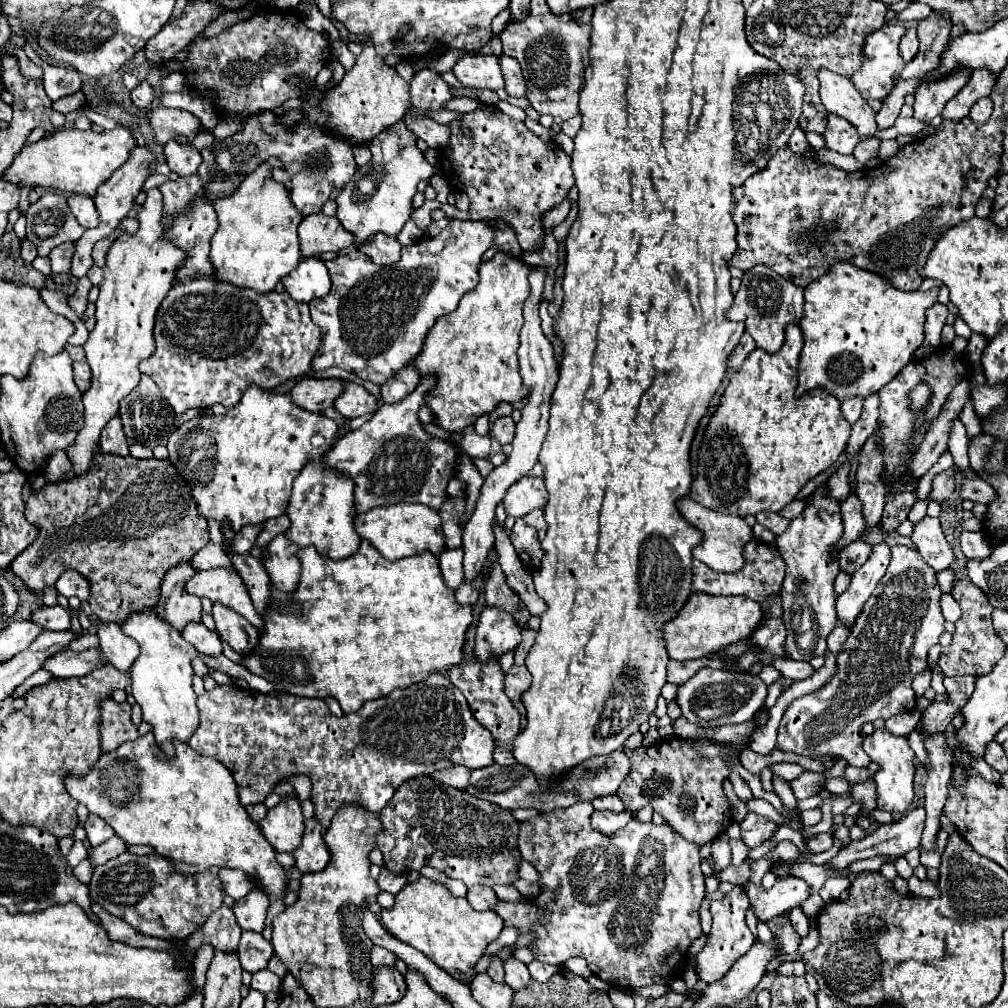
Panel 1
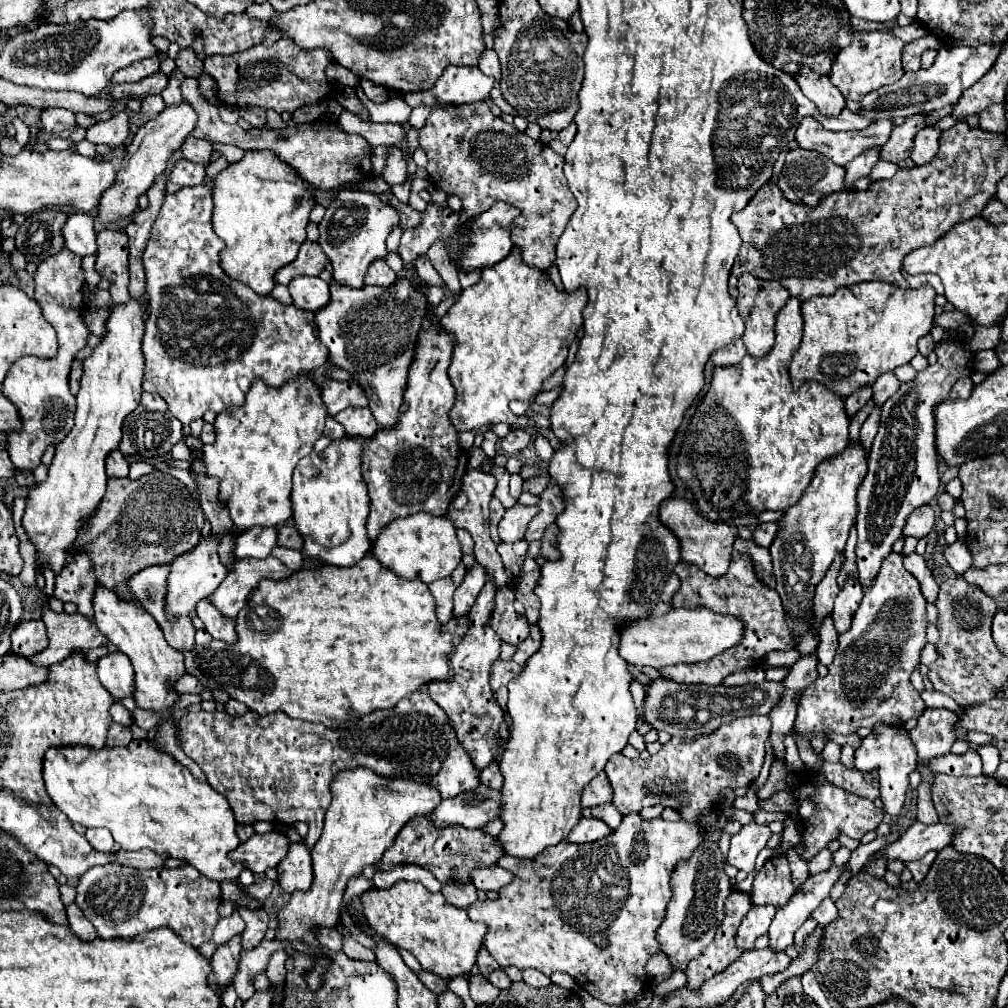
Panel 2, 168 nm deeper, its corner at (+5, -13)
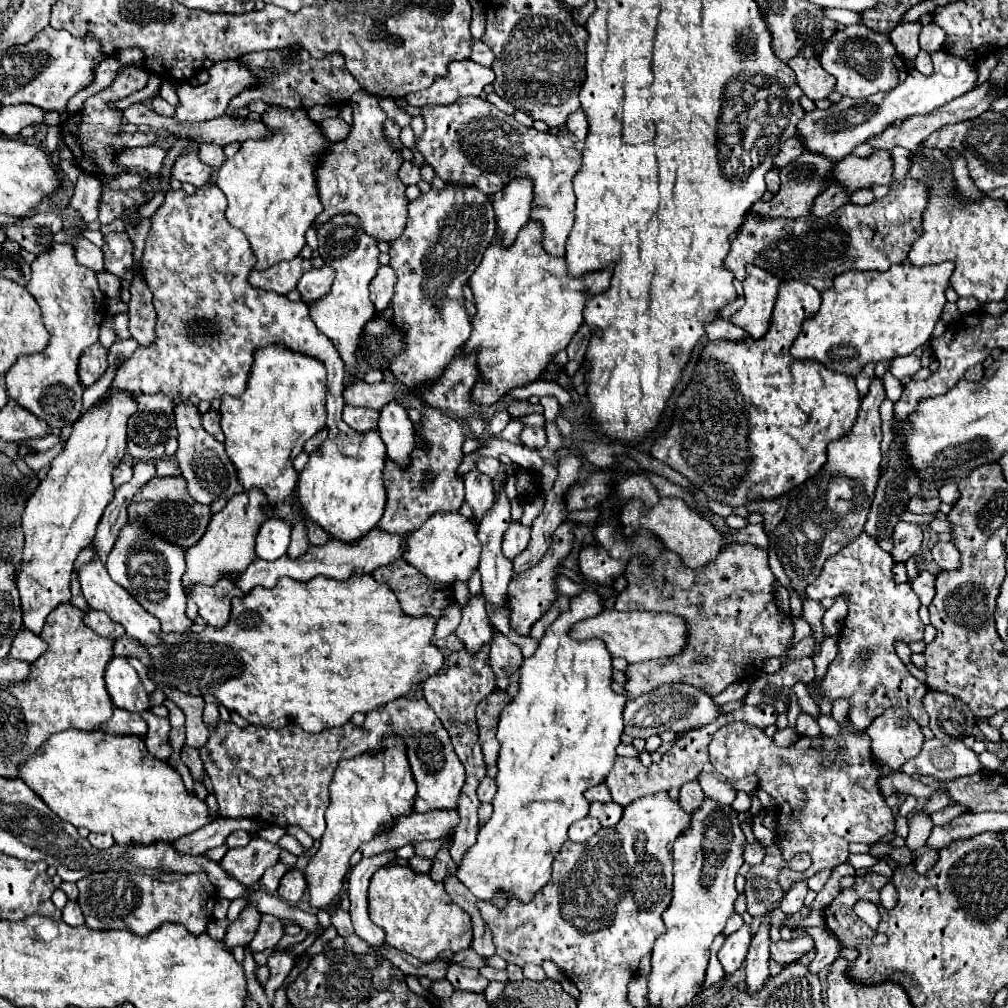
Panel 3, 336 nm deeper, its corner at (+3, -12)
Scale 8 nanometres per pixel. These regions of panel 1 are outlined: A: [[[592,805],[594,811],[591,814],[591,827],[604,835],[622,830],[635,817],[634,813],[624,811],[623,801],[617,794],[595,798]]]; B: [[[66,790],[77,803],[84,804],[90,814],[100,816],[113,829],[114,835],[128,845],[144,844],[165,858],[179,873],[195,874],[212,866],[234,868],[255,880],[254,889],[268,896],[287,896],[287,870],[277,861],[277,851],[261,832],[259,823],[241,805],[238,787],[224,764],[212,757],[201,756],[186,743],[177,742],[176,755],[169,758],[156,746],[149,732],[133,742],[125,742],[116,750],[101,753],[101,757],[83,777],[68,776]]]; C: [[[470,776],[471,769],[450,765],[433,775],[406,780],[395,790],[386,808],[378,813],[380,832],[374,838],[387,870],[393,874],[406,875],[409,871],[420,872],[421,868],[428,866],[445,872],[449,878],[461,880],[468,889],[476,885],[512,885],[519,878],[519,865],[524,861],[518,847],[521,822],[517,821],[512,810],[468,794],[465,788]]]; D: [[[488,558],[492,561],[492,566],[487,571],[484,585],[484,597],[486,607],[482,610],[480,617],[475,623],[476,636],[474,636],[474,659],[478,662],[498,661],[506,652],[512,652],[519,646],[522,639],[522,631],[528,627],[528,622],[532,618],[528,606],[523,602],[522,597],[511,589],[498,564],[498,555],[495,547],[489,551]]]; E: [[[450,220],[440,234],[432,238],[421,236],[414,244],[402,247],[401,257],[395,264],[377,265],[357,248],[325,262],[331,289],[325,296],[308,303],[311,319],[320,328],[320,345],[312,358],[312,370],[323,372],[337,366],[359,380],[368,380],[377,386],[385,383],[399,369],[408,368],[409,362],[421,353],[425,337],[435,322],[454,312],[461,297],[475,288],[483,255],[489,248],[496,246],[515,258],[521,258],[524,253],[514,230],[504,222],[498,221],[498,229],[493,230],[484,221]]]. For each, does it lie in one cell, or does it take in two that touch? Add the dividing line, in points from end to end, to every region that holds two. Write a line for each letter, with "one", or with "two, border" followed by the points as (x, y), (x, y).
A: two, border (594, 811), (609, 810), (624, 811)
B: one
C: two, border (431, 777), (435, 777), (448, 785), (464, 789)
D: two, border (486, 606), (503, 609), (522, 630)
E: one

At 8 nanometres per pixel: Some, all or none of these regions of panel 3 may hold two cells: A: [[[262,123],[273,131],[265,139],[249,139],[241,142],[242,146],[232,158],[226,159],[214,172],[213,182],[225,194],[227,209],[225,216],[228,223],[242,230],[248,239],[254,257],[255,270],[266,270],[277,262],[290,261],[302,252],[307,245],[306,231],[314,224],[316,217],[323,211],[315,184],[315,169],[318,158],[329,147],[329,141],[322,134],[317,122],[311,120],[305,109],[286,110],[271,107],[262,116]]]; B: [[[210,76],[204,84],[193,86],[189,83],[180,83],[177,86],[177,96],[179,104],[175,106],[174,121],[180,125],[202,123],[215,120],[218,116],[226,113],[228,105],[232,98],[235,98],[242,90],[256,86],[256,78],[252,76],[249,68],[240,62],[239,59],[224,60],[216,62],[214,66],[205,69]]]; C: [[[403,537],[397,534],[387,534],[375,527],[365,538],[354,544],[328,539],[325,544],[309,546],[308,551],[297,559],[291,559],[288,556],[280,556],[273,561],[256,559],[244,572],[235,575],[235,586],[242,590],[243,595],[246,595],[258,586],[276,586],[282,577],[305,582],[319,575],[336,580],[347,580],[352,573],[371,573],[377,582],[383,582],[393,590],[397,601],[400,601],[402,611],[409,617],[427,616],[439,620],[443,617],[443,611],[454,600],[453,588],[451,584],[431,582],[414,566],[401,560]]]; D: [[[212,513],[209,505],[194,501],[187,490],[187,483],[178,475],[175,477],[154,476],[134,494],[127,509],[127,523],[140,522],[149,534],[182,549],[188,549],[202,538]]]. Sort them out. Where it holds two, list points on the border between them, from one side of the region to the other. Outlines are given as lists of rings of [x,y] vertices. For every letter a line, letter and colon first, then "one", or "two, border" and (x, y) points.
A: one
B: one
C: two, border (400, 559), (380, 565), (371, 573)
D: one

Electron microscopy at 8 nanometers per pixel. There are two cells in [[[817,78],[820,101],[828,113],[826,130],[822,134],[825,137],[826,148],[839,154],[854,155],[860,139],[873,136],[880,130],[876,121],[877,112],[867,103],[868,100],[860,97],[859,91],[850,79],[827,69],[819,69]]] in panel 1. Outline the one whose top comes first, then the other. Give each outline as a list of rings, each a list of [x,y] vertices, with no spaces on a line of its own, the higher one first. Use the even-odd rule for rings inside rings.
[[[819,69],[817,74],[819,82],[820,101],[828,114],[843,118],[852,124],[860,139],[873,136],[879,131],[875,110],[860,97],[855,85],[836,72]]]
[[[828,114],[826,130],[822,136],[825,137],[826,148],[844,155],[854,155],[855,147],[860,141],[860,136],[856,133],[854,126],[833,114]]]

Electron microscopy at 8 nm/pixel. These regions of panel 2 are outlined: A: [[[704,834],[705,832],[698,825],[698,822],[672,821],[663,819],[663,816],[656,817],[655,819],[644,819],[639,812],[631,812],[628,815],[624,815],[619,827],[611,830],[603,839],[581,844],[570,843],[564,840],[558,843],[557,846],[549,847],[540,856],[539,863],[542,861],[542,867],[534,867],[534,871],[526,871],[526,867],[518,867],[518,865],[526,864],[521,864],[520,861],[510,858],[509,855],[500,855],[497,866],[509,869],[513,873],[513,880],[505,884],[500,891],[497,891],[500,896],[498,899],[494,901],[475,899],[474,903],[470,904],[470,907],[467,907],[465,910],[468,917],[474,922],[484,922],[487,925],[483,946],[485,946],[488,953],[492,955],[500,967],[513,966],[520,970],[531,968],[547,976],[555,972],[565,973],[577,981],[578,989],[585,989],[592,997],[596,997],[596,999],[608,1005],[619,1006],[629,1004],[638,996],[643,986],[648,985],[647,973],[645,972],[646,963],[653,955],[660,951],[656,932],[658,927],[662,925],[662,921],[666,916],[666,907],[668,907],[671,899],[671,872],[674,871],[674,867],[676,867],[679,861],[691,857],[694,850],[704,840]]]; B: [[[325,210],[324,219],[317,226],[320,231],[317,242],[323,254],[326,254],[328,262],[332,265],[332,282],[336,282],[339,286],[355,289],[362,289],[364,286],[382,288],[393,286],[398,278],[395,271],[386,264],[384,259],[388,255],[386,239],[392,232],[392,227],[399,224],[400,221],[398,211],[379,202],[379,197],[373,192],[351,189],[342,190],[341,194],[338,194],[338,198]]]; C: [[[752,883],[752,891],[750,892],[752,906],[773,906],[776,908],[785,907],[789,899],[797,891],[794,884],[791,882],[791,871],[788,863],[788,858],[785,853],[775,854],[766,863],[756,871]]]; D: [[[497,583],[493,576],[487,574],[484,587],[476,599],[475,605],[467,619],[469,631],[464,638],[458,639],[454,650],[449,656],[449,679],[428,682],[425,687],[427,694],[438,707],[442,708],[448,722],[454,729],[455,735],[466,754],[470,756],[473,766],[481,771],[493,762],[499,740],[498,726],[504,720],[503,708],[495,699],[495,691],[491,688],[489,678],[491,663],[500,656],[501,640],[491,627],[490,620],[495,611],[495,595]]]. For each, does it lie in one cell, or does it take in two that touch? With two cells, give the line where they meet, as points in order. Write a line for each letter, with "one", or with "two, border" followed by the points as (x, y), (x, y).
A: one
B: two, border (383, 259), (377, 258), (369, 266), (362, 279), (365, 285)
C: one
D: one

